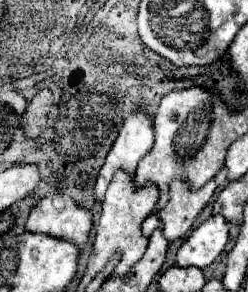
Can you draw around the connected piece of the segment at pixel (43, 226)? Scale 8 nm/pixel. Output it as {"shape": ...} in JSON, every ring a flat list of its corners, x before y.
{"shape":[[46,194,26,220,26,230,32,234,46,234,72,242,82,252,92,228,92,214,80,208,66,194]]}

